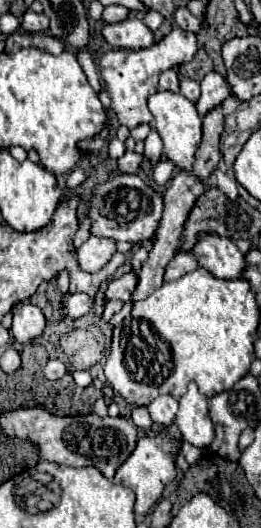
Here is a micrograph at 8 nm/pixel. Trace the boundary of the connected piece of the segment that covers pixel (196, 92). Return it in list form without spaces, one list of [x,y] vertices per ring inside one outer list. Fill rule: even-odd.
[[[182,79],[182,81],[180,81],[180,93],[182,93],[186,99],[190,99],[192,103],[196,103],[198,97],[200,97],[200,83],[196,83],[196,81],[192,81],[192,79]]]

